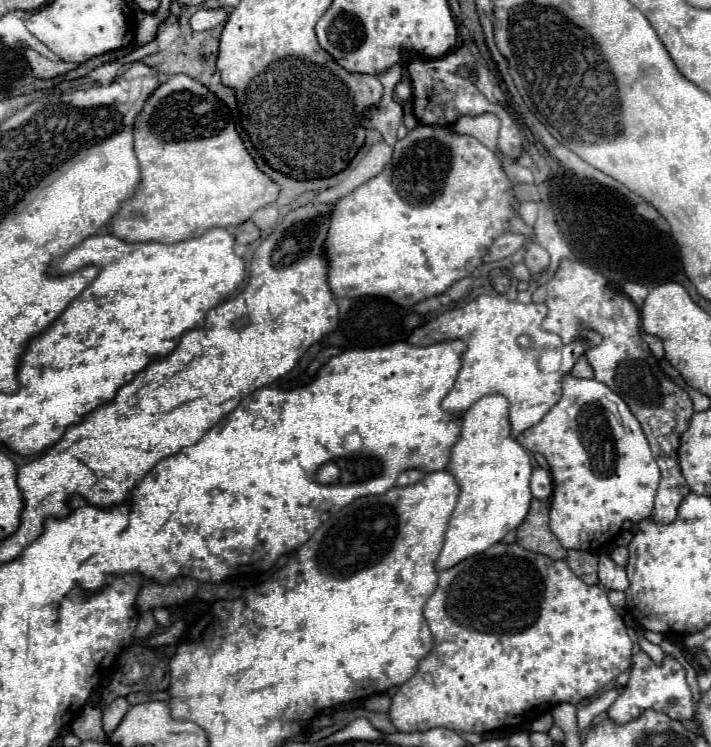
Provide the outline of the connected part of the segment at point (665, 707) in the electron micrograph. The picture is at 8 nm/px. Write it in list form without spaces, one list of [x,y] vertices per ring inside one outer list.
[[[639,652],[631,658],[631,678],[625,686],[625,692],[611,704],[611,708],[607,710],[607,716],[615,722],[615,724],[627,724],[631,720],[635,720],[637,716],[641,716],[645,710],[653,708],[657,712],[665,712],[667,716],[671,716],[673,720],[691,720],[693,718],[693,696],[685,678],[685,670],[683,666],[667,656],[663,660],[661,666],[657,666],[645,652]]]

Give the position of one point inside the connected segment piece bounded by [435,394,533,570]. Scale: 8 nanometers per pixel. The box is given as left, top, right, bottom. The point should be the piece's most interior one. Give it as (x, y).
(492, 468)

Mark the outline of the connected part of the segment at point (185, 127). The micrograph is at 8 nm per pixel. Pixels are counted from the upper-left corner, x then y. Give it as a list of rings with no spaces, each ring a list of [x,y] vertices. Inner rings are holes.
[[[183,74],[165,78],[147,100],[135,122],[135,154],[141,164],[141,184],[109,226],[111,234],[127,242],[179,242],[217,226],[231,228],[247,222],[259,208],[273,204],[281,192],[281,186],[261,172],[247,152],[229,108],[199,80]]]

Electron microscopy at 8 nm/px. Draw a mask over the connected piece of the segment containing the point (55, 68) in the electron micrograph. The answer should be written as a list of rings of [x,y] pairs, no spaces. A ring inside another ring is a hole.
[[[25,50],[25,58],[29,60],[31,70],[37,78],[53,78],[53,76],[59,76],[77,68],[77,64],[71,64],[71,62],[61,62],[61,60],[53,62],[35,50]]]

